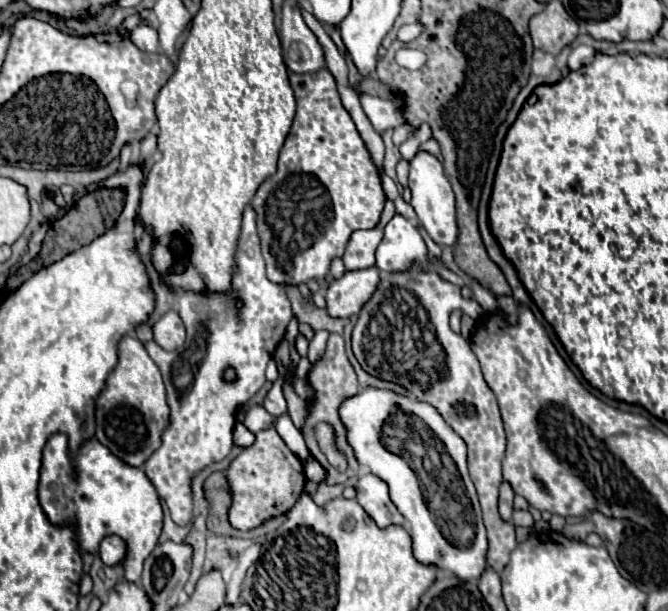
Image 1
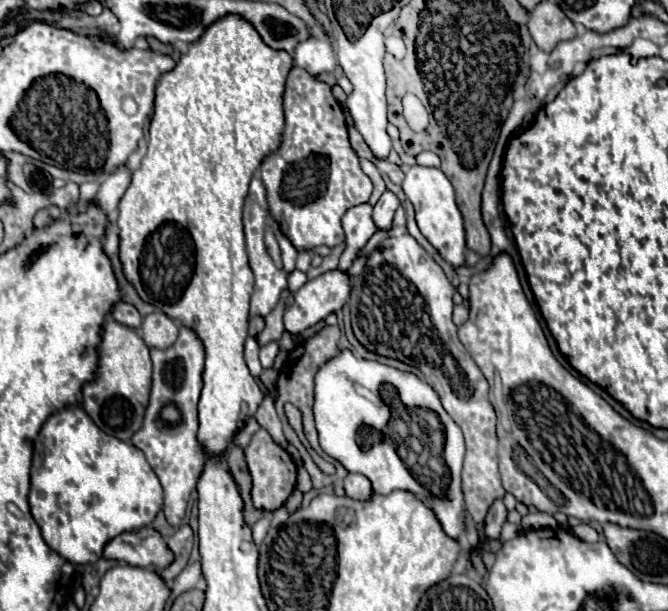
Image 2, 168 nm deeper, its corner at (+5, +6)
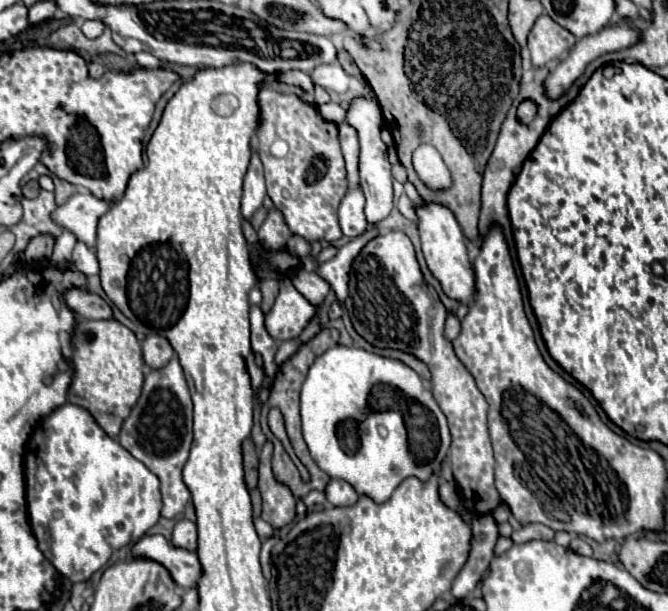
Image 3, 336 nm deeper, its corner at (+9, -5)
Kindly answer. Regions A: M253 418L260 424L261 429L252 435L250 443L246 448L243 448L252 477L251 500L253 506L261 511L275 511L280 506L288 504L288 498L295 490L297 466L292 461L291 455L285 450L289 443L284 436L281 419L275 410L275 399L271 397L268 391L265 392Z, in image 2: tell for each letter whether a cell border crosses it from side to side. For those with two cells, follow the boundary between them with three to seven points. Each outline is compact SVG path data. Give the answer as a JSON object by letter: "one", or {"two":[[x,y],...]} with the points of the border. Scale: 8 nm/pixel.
{"A":{"two":[[261,429],[265,429],[284,449]]}}

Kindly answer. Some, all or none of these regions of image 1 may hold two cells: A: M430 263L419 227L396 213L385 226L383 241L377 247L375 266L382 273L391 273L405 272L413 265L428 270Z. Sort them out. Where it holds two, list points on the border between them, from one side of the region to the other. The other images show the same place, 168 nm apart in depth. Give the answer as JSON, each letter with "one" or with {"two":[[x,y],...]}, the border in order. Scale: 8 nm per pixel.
{"A":"one"}

